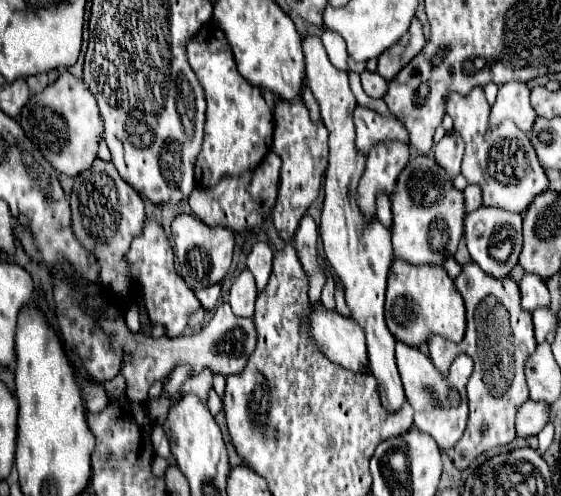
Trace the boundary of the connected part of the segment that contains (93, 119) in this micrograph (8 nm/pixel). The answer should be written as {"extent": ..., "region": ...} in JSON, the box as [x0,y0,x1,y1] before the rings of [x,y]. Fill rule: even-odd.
{"extent":[18,71,102,177],"region":[[[62,71],[52,85],[28,99],[18,123],[22,125],[26,137],[30,137],[30,141],[38,147],[44,159],[60,175],[76,177],[78,173],[92,167],[102,135],[102,121],[96,99],[82,79],[76,79],[68,71]]]}

